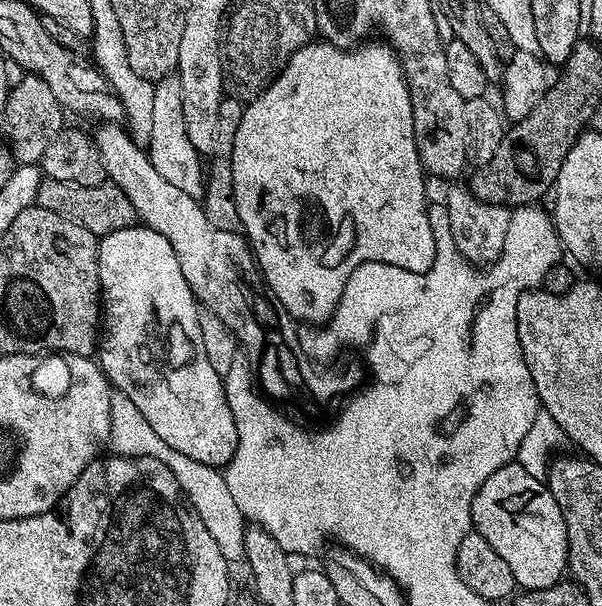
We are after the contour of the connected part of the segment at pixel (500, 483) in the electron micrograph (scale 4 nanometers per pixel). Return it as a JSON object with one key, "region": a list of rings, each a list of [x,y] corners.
{"region":[[[517,462],[502,466],[502,470],[494,470],[494,474],[490,474],[486,482],[482,482],[478,494],[474,494],[472,527],[479,536],[486,538],[486,542],[490,542],[490,546],[494,546],[494,551],[506,561],[506,566],[510,566],[510,574],[514,574],[521,589],[542,590],[565,579],[568,567],[568,539],[562,510],[558,510],[558,502],[554,502],[554,494],[550,494],[547,483],[528,474]]]}

